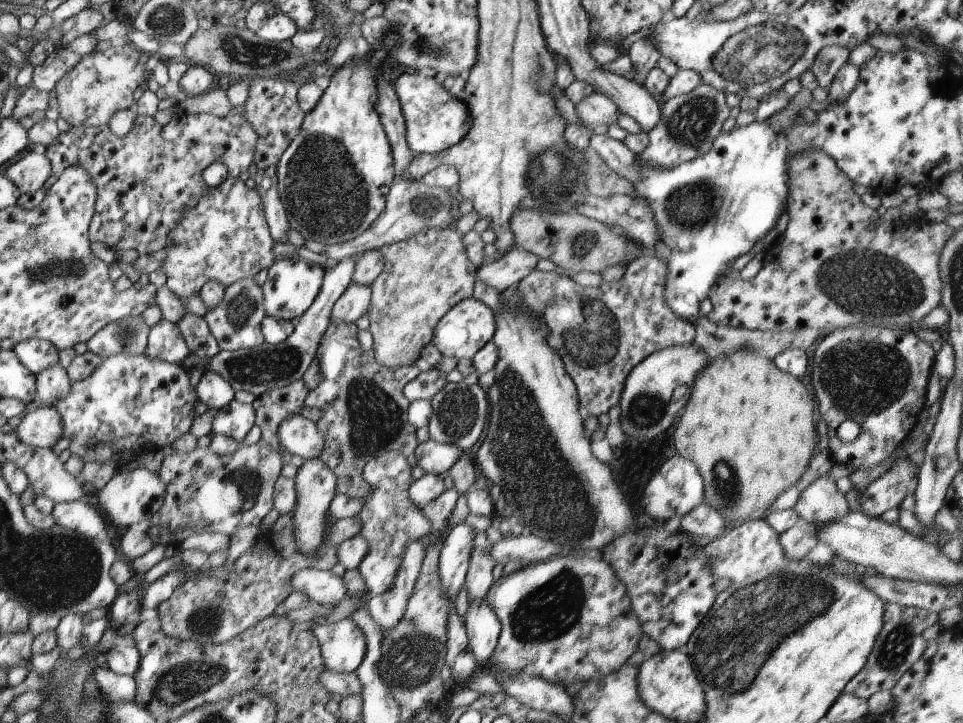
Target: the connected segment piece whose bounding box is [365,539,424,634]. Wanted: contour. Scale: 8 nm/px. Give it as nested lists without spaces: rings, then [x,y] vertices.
[[[418,539],[406,543],[401,564],[399,564],[391,588],[365,602],[367,612],[382,634],[399,624],[423,560],[424,546]]]

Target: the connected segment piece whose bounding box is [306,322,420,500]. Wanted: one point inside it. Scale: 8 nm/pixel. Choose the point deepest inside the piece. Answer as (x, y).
(363, 411)

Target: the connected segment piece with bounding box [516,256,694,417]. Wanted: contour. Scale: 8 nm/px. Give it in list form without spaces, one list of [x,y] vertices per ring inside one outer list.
[[[642,256],[628,263],[619,280],[601,281],[599,286],[581,286],[564,274],[553,271],[531,270],[517,284],[519,312],[523,310],[529,318],[541,318],[547,326],[547,346],[553,348],[565,372],[575,385],[578,408],[582,416],[599,416],[617,405],[624,380],[629,371],[646,356],[669,346],[690,344],[694,337],[693,323],[677,318],[663,298],[667,266],[661,258]]]

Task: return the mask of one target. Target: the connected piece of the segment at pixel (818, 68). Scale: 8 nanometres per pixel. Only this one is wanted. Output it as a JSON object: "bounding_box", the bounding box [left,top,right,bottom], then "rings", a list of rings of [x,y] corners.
{"bounding_box":[810,46,850,90],"rings":[[[825,46],[815,55],[811,63],[810,71],[815,77],[816,84],[823,90],[828,90],[829,84],[833,82],[837,70],[845,66],[850,50],[839,48],[839,46]]]}

